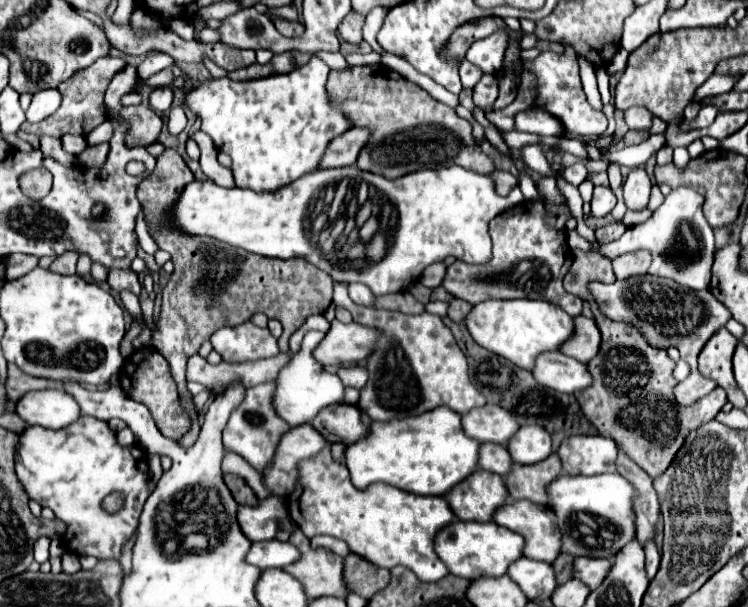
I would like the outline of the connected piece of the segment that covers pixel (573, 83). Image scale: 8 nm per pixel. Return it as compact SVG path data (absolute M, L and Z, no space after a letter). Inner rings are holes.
M568 48L564 54L542 52L536 60L524 62L524 66L530 68L538 76L536 106L544 108L554 118L558 118L564 124L564 128L570 136L580 136L580 138L598 138L598 136L602 136L602 132L608 126L608 120L600 110L594 110L588 104L586 94L582 90L580 74L578 74L578 58L576 58L576 52L572 48Z

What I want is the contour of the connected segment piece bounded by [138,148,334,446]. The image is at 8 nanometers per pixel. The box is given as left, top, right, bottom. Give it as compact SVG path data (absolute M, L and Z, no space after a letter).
M166 148L158 156L154 172L138 186L138 200L144 206L148 232L156 240L158 248L166 250L174 262L174 272L162 288L162 310L156 328L152 330L152 346L168 360L170 374L178 386L180 404L192 420L190 432L178 440L180 446L192 446L200 432L192 394L186 388L186 362L198 352L202 342L206 342L218 328L248 322L256 312L280 320L284 326L284 342L288 342L290 334L296 332L310 314L326 312L332 302L334 286L332 276L304 258L264 258L212 238L190 238L170 230L166 224L168 208L192 180L194 176L182 156L174 148Z

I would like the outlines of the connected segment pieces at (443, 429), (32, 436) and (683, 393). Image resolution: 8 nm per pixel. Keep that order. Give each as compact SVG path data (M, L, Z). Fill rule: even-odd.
M434 408L432 412L424 412L420 416L408 416L408 420L388 420L384 424L372 422L368 436L364 436L364 440L356 440L356 444L348 444L344 448L344 462L350 470L352 484L360 490L372 482L386 482L412 494L442 496L476 470L478 448L480 442L464 434L460 414L452 412L450 408Z
M80 416L76 424L68 424L68 428L48 430L42 426L28 426L18 436L18 462L16 474L32 500L40 506L48 506L56 518L68 524L68 532L62 536L62 544L66 550L78 556L94 556L102 558L120 558L120 548L124 542L134 534L138 528L138 518L142 514L144 502L148 498L148 460L146 452L140 446L118 446L116 434L108 428L104 420L96 420L92 416ZM120 492L124 504L118 512L110 514L102 508L102 500L112 494Z
M650 274L616 280L612 284L590 282L588 290L592 292L600 312L604 312L604 316L608 316L610 320L628 322L628 324L636 326L650 346L656 346L656 348L658 346L674 346L680 350L682 360L688 362L688 366L690 366L690 374L684 382L680 382L674 388L674 398L678 404L690 406L716 388L716 382L704 378L698 372L696 358L698 358L702 346L706 344L706 340L718 328L722 328L730 320L732 314L708 290L694 292L692 288L676 286L674 280L664 280L660 276L650 276Z

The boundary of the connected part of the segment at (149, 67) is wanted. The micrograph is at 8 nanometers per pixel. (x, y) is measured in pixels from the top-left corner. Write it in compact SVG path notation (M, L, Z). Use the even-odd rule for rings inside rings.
M158 52L158 54L146 56L146 60L136 68L136 72L138 72L138 78L148 78L148 76L152 76L152 74L156 74L162 68L168 68L172 64L174 64L172 56L168 56L164 52Z

